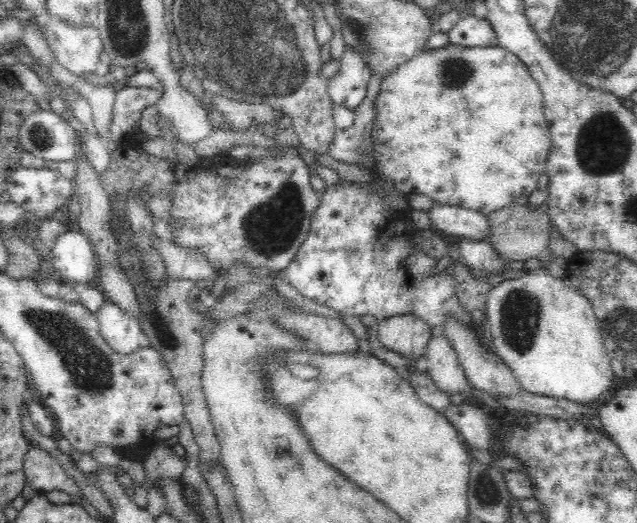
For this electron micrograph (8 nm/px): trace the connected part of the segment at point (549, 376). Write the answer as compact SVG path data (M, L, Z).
M543 265L534 271L526 271L526 274L517 281L514 279L506 280L492 287L488 300L486 300L486 316L490 323L491 337L493 339L492 347L495 348L497 355L512 369L514 376L522 385L523 390L528 392L550 396L558 399L566 399L575 403L596 406L602 403L616 388L613 370L611 369L611 360L606 352L602 331L598 324L598 319L594 314L592 303L580 291L568 284L563 277L554 277L548 273L548 269Z

